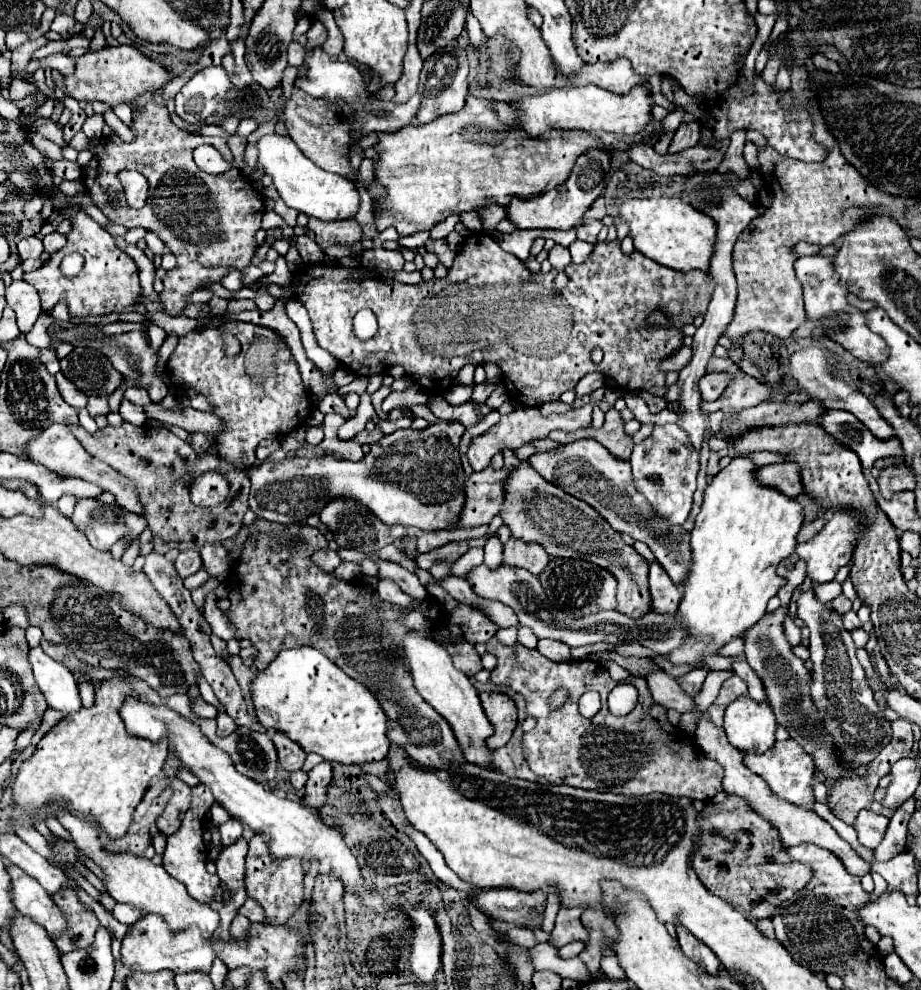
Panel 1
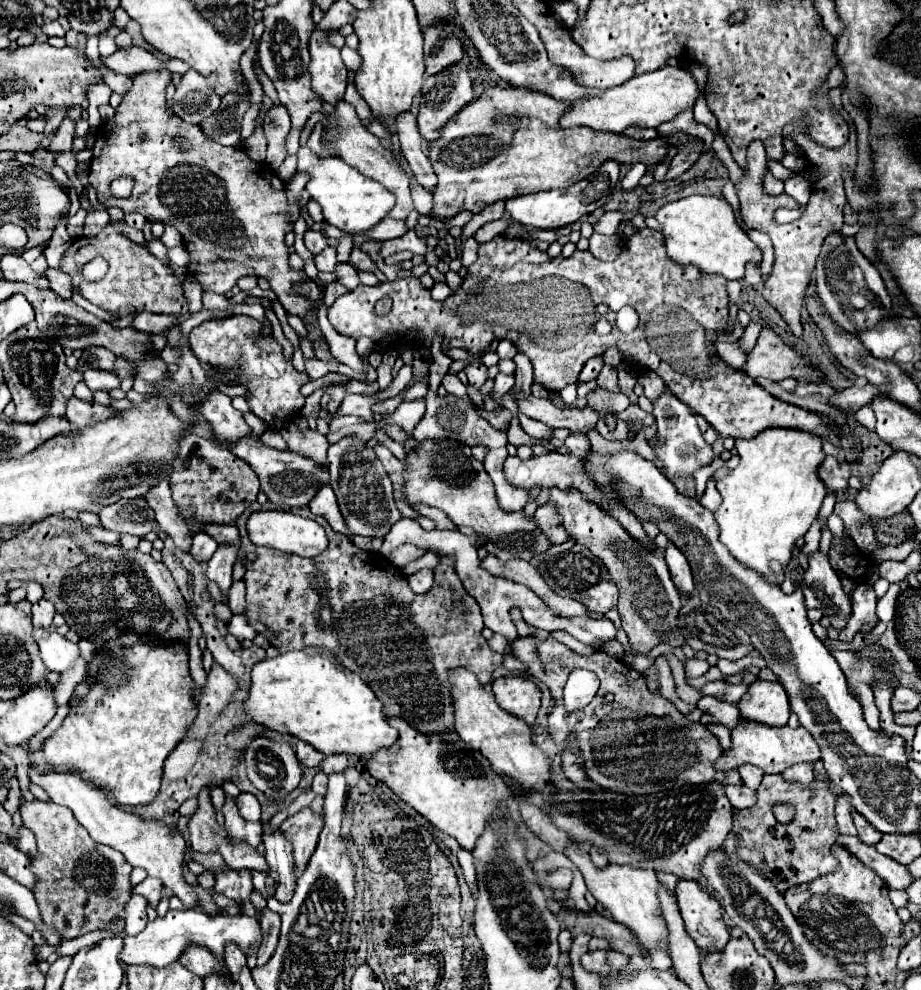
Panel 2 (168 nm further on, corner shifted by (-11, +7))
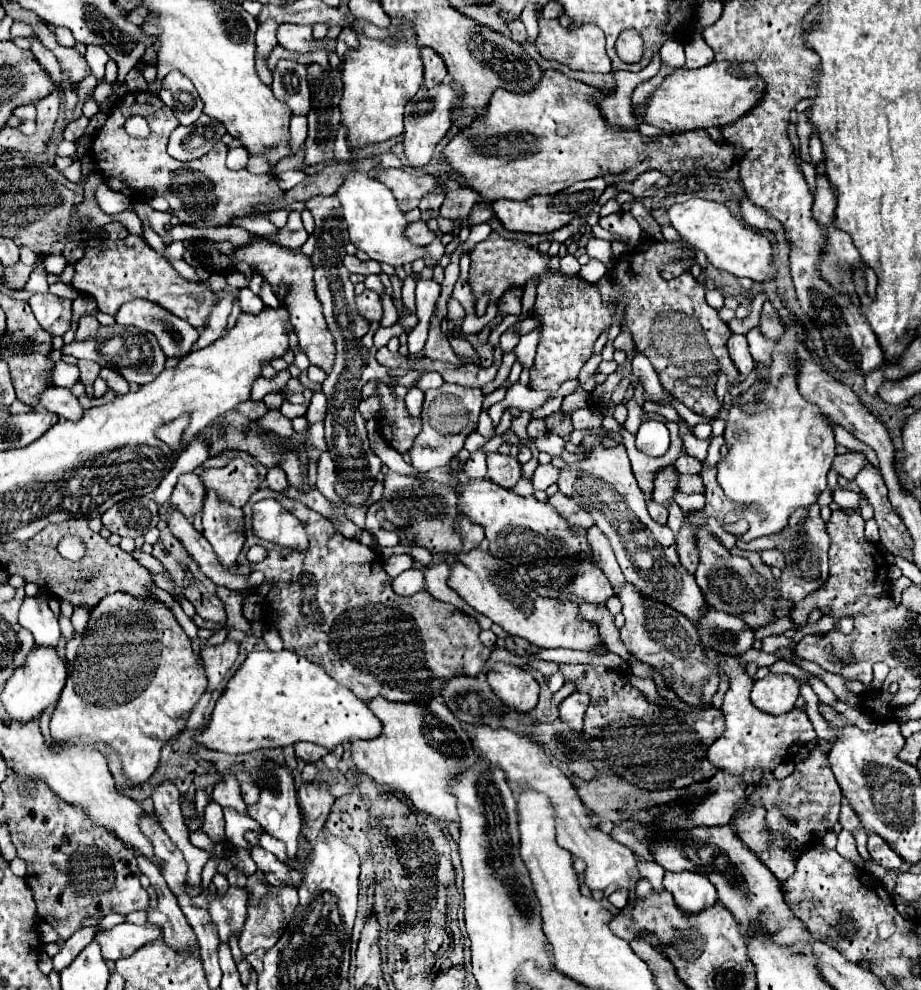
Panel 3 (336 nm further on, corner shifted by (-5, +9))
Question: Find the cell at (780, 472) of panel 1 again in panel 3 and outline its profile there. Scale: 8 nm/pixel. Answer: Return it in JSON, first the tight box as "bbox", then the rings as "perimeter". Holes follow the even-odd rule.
{"bbox":[833,452,867,480],"perimeter":[[[847,452],[847,454],[839,454],[833,458],[833,468],[837,470],[839,476],[845,476],[847,480],[853,480],[855,474],[867,464],[867,460],[861,454],[855,452]]]}

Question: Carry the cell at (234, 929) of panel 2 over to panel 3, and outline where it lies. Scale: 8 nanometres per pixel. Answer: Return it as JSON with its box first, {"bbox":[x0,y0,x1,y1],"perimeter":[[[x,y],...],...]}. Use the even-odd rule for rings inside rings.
{"bbox":[95,922,161,962],"perimeter":[[[125,922],[121,926],[113,926],[111,930],[99,932],[95,936],[95,942],[101,946],[103,958],[115,962],[119,958],[131,956],[141,946],[153,944],[159,938],[161,938],[161,926],[153,926],[153,924],[137,926]]]}

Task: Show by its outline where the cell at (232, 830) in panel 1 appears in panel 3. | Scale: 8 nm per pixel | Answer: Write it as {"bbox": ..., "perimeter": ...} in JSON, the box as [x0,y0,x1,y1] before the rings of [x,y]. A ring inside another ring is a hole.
{"bbox":[241,784,259,806],"perimeter":[[[241,784],[241,796],[247,806],[253,806],[259,800],[259,788],[255,784]]]}

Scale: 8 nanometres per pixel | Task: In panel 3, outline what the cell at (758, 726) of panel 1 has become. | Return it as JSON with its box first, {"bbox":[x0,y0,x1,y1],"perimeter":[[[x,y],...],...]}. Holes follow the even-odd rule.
{"bbox":[751,674,799,714],"perimeter":[[[767,674],[763,680],[755,680],[751,690],[751,702],[765,714],[787,714],[799,696],[799,682],[789,674]]]}

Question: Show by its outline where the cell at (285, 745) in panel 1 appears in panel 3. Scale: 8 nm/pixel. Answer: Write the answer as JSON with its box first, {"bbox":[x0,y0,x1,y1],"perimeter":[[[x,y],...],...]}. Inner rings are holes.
{"bbox":[295,742,327,764],"perimeter":[[[299,742],[299,744],[295,744],[295,754],[297,754],[297,758],[301,758],[307,764],[315,764],[327,754],[327,750],[317,744],[311,744],[311,742]]]}

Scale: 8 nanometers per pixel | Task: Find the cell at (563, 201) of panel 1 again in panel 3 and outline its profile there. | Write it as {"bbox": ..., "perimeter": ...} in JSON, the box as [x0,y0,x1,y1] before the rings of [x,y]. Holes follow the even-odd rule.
{"bbox":[491,176,607,234],"perimeter":[[[603,176],[577,182],[557,194],[551,196],[535,196],[525,202],[511,202],[511,200],[495,200],[491,204],[495,216],[503,222],[503,226],[511,232],[529,232],[529,234],[549,234],[565,224],[569,224],[577,216],[587,216],[595,210],[595,204],[599,202],[599,196],[607,188],[607,182]]]}

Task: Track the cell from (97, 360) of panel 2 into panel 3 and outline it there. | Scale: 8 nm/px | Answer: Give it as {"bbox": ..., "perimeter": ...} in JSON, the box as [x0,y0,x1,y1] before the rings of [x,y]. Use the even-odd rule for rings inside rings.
{"bbox":[75,316,99,340],"perimeter":[[[83,316],[79,320],[79,328],[75,332],[75,340],[83,340],[83,338],[93,338],[93,334],[97,334],[99,330],[99,322],[95,316]]]}

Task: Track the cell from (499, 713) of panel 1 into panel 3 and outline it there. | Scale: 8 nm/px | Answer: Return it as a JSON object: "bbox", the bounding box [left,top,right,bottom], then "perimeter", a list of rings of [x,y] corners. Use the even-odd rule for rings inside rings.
{"bbox":[487,664,539,712],"perimeter":[[[497,664],[487,672],[487,682],[491,690],[505,702],[505,706],[517,712],[531,712],[539,698],[539,684],[537,680],[521,670],[519,666],[511,664]]]}

